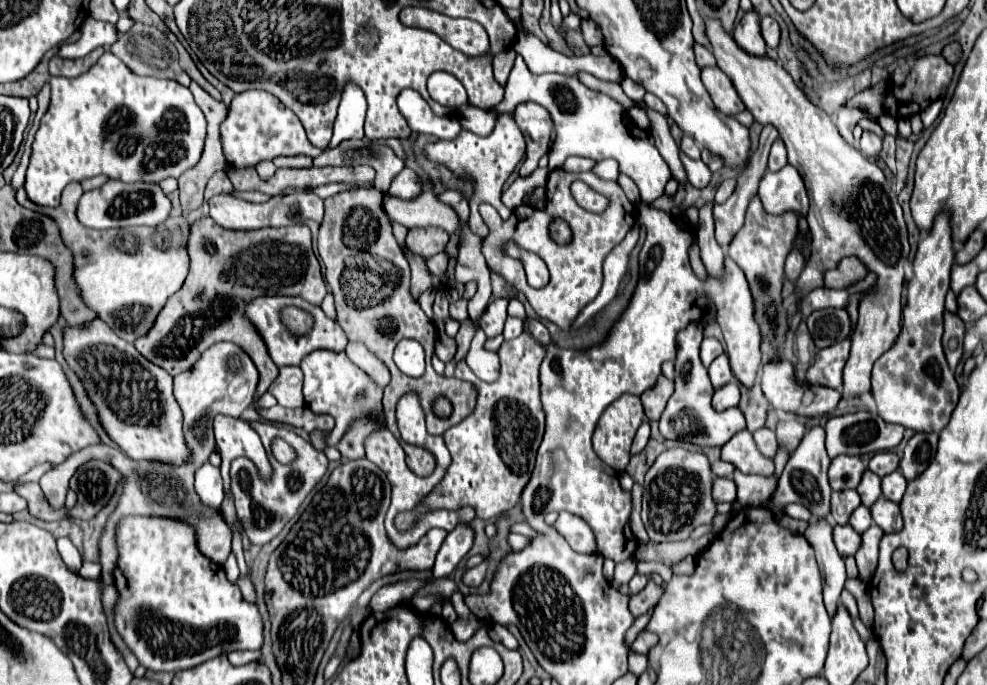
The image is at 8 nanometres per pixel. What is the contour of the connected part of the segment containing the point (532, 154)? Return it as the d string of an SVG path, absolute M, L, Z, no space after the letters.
M522 103L514 111L514 121L526 137L526 159L520 165L520 175L530 175L542 155L550 149L550 133L554 129L550 113L536 103Z

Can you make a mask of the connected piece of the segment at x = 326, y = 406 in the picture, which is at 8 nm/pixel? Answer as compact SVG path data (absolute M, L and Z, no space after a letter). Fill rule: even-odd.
M312 351L308 353L302 363L300 363L302 371L304 371L304 399L306 405L314 411L314 413L328 413L334 417L336 427L330 431L328 435L328 445L336 447L340 443L340 437L344 437L346 429L352 427L352 421L356 421L356 417L362 417L360 413L366 411L366 405L376 405L378 399L382 399L382 387L368 375L364 373L360 367L356 367L348 355L344 351ZM364 391L366 399L358 399L358 393Z

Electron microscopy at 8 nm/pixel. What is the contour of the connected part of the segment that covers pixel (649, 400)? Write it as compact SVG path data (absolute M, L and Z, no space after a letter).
M660 377L654 389L644 391L640 396L646 417L648 419L658 419L660 413L664 411L664 405L668 403L668 397L672 397L672 381L666 377Z

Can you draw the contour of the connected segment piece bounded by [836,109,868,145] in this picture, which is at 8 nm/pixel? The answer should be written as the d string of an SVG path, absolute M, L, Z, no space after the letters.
M840 109L838 111L838 115L836 115L836 127L838 127L840 135L844 137L844 141L848 141L852 145L855 143L852 129L858 123L858 119L862 119L862 117L868 117L868 115L864 111L860 111L860 109Z

